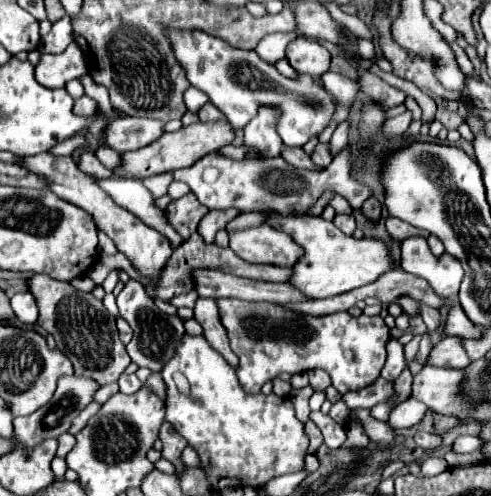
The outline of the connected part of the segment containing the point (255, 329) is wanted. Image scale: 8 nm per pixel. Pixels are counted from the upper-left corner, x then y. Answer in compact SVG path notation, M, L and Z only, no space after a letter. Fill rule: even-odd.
M219 300L219 314L229 332L231 350L239 358L237 378L249 394L257 394L267 380L283 372L299 374L313 368L327 370L333 386L345 394L371 386L387 360L385 344L391 336L379 315L351 316L349 312L337 312L329 316L305 316L277 304L235 304L235 300Z

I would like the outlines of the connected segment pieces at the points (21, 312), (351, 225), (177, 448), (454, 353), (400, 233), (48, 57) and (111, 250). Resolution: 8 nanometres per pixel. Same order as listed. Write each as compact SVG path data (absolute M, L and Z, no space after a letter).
M17 292L11 298L11 308L15 312L15 316L23 322L23 324L35 324L37 316L39 316L39 308L35 302L35 296L31 292Z
M335 214L333 218L333 224L345 232L345 234L353 234L355 232L355 218L351 214Z
M169 422L161 424L161 428L159 428L159 440L163 442L163 450L161 450L163 458L167 458L169 462L173 462L175 468L177 468L177 474L181 474L183 462L179 460L179 454L187 446L187 442L173 430L173 426Z
M447 336L443 338L439 344L435 344L425 360L427 366L441 366L441 368L455 368L455 370L463 370L469 364L469 358L465 354L465 350L461 348L459 338L455 336Z
M389 216L389 218L385 220L385 228L387 228L387 232L389 232L389 236L391 236L393 240L405 240L405 238L409 238L409 236L429 238L429 234L427 234L425 230L417 230L417 228L409 226L409 224L401 222L399 218L393 218L393 216Z
M75 42L61 54L41 54L35 66L35 80L45 88L63 88L65 82L83 74L87 74L87 66Z
M100 230L98 231L98 239L99 239L98 250L100 255L109 256L114 255L115 252L118 252L113 241Z

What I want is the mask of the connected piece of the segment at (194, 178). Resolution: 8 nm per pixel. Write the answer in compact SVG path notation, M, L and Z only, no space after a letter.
M345 150L333 158L331 166L325 170L303 170L287 164L281 156L279 158L263 158L263 160L229 160L215 154L207 154L205 158L197 160L191 168L183 168L173 172L175 180L189 184L191 192L205 204L209 210L227 210L239 208L243 212L257 212L257 210L275 210L285 216L303 216L325 190L339 192L351 208L359 210L365 198L369 198L369 188L357 184L353 178L347 176L345 170Z

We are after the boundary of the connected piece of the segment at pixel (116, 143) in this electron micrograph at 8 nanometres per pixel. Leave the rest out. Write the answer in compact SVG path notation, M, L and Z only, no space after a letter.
M121 116L117 118L117 122L113 122L113 126L109 126L109 134L105 134L105 138L109 146L121 154L155 142L163 134L163 126L165 122L157 122L151 118Z

